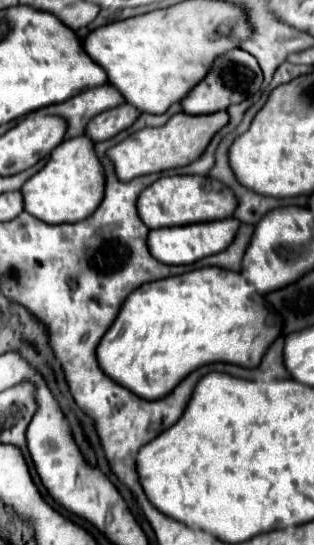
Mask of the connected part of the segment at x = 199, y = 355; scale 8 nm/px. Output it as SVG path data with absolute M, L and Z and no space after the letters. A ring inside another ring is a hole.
M217 266L185 272L155 282L147 282L125 300L113 326L103 336L97 348L99 366L121 386L129 388L145 400L159 400L173 392L173 388L193 370L213 364L229 362L243 368L257 368L267 348L279 336L279 318L271 322L271 310L265 296L251 294L241 272L231 272Z

